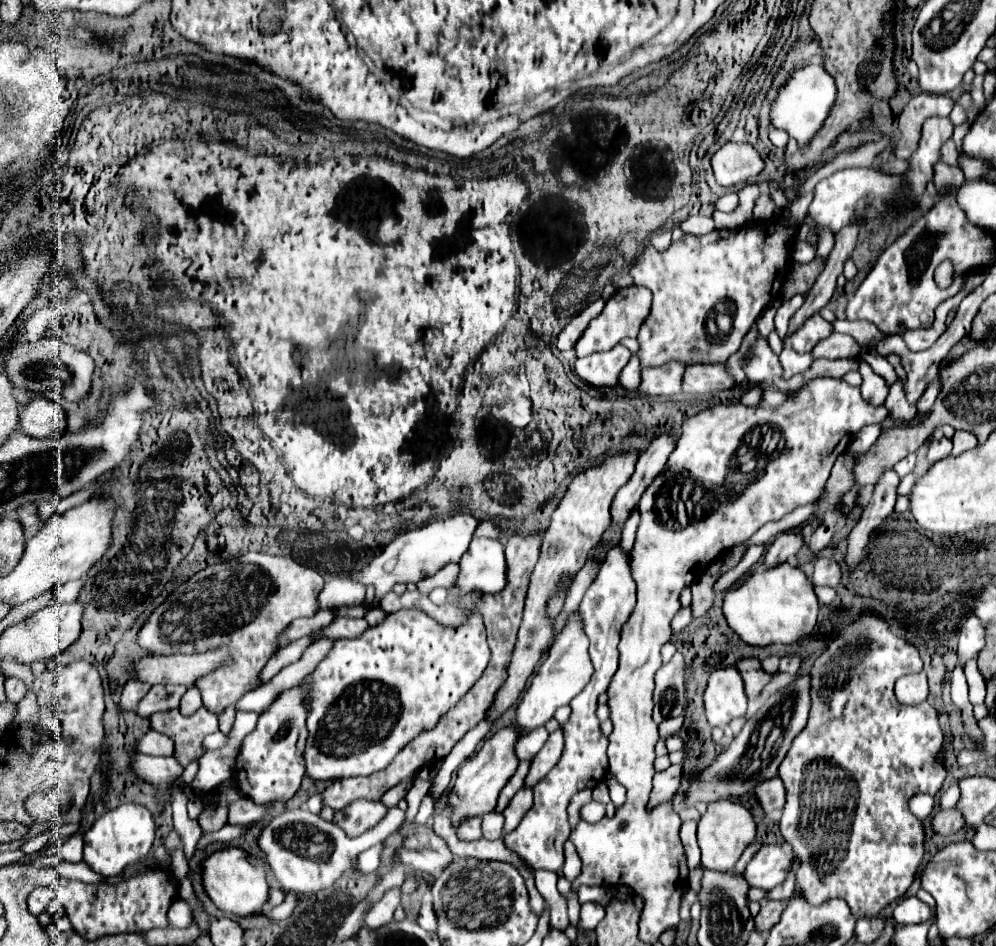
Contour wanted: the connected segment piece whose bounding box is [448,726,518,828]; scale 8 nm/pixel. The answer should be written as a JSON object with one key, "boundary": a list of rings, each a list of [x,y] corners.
{"boundary":[[[516,726],[498,730],[492,738],[488,738],[484,742],[480,752],[470,756],[458,768],[458,776],[452,782],[452,788],[448,790],[448,806],[454,808],[454,812],[450,816],[454,828],[458,828],[464,820],[468,820],[472,816],[484,816],[490,810],[494,810],[500,790],[504,788],[504,784],[510,780],[510,776],[514,774],[514,770],[518,766],[518,760],[514,756],[514,742],[516,742],[516,738],[518,738]]]}

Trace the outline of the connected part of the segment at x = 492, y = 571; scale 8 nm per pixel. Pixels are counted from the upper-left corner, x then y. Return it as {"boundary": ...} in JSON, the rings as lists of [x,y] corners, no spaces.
{"boundary":[[[474,538],[460,560],[460,576],[454,588],[458,590],[458,596],[466,596],[472,590],[496,594],[508,584],[506,574],[508,564],[502,542],[492,538]]]}

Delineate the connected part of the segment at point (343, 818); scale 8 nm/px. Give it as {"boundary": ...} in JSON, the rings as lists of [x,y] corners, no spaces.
{"boundary":[[[356,800],[338,810],[332,822],[340,826],[348,836],[360,836],[366,830],[374,828],[386,814],[388,806],[384,806],[380,800]]]}

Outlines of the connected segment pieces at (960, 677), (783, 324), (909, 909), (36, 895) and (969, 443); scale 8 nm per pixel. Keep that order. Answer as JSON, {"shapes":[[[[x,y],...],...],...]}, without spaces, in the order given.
{"shapes":[[[[956,664],[956,668],[952,670],[952,702],[962,710],[962,722],[964,722],[964,728],[972,734],[972,742],[978,742],[980,730],[972,716],[972,704],[968,702],[968,682],[960,664]]],[[[796,294],[794,298],[786,300],[786,302],[778,308],[778,312],[776,312],[776,332],[778,332],[780,338],[786,336],[788,320],[790,320],[790,316],[792,316],[802,304],[804,304],[804,296],[802,296],[802,294]]],[[[912,896],[912,898],[904,898],[894,908],[894,918],[900,924],[924,924],[932,920],[932,910],[916,896]]],[[[46,886],[36,888],[36,890],[28,896],[28,910],[30,910],[34,916],[38,916],[38,914],[50,904],[52,898],[54,898],[54,892],[52,892],[50,888],[46,888]]],[[[958,430],[958,432],[954,434],[952,442],[954,442],[954,450],[952,450],[954,456],[958,456],[960,452],[966,452],[966,450],[970,450],[970,448],[976,446],[976,438],[972,438],[972,436],[970,436],[968,432],[964,432],[964,430]]]]}

